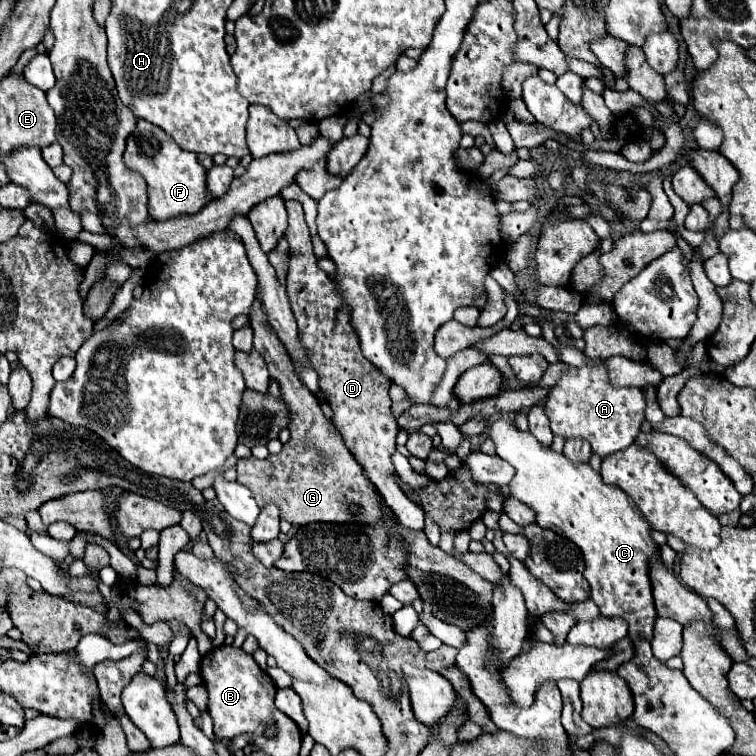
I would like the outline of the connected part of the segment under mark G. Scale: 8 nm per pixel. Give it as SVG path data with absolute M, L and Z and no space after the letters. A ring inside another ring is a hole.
M257 300L253 302L249 322L255 332L253 348L267 362L267 370L271 378L279 382L281 398L291 410L291 438L279 454L269 454L265 460L257 460L253 456L239 460L237 482L253 492L259 508L275 504L281 512L281 520L297 526L311 522L379 522L383 512L377 488L367 480L363 468L347 450L341 434L325 418L319 400L297 378L283 342L265 328L267 314L261 310L261 302Z

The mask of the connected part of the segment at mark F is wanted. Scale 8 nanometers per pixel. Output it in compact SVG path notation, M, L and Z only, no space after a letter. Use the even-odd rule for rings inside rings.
M137 120L137 130L127 138L127 150L123 158L131 170L141 172L147 180L149 216L154 221L195 214L211 200L205 186L205 168L197 162L195 154L181 150L169 134L145 120Z

